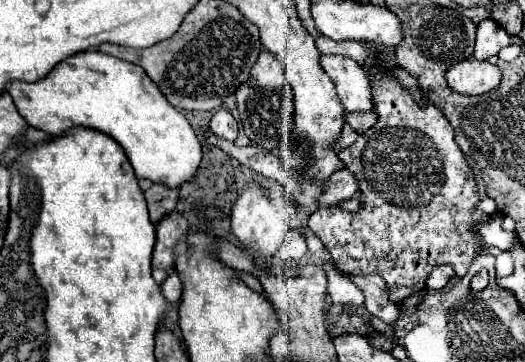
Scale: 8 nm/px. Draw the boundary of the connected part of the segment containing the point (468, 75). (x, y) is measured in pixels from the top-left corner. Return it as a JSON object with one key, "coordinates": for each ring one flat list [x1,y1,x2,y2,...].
{"coordinates":[[466,59,446,71,448,87,462,95,482,95,500,83,500,69,488,61]]}

